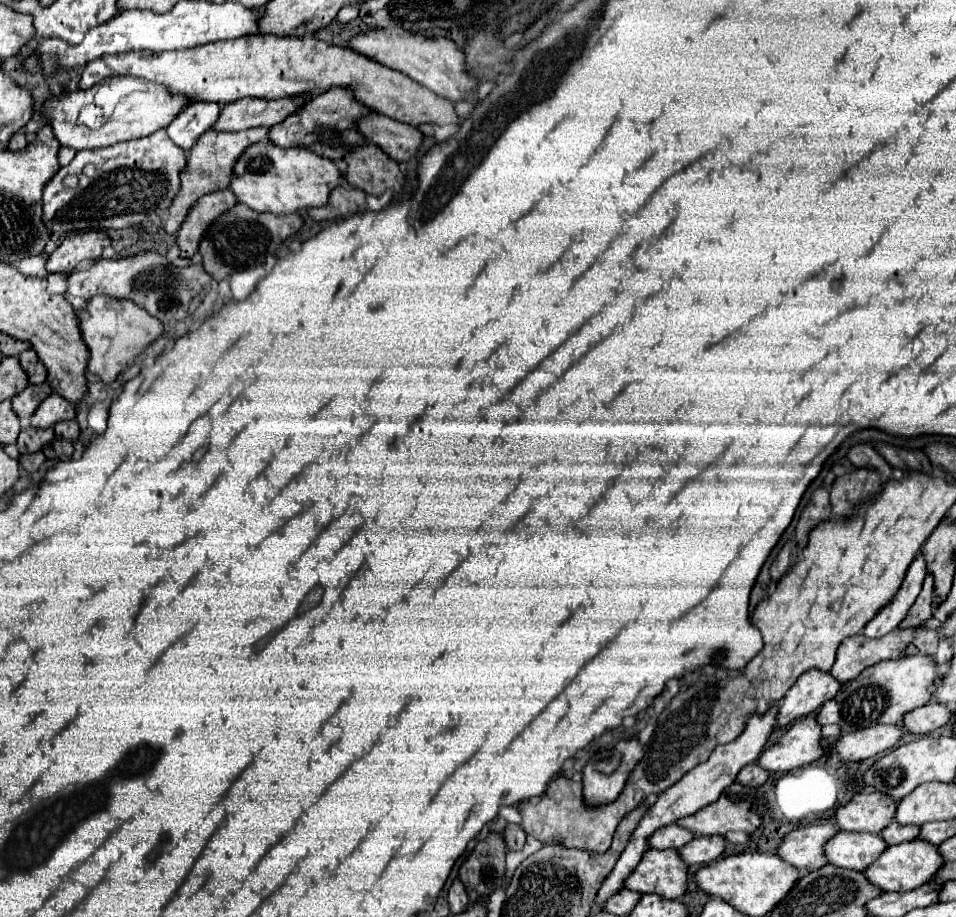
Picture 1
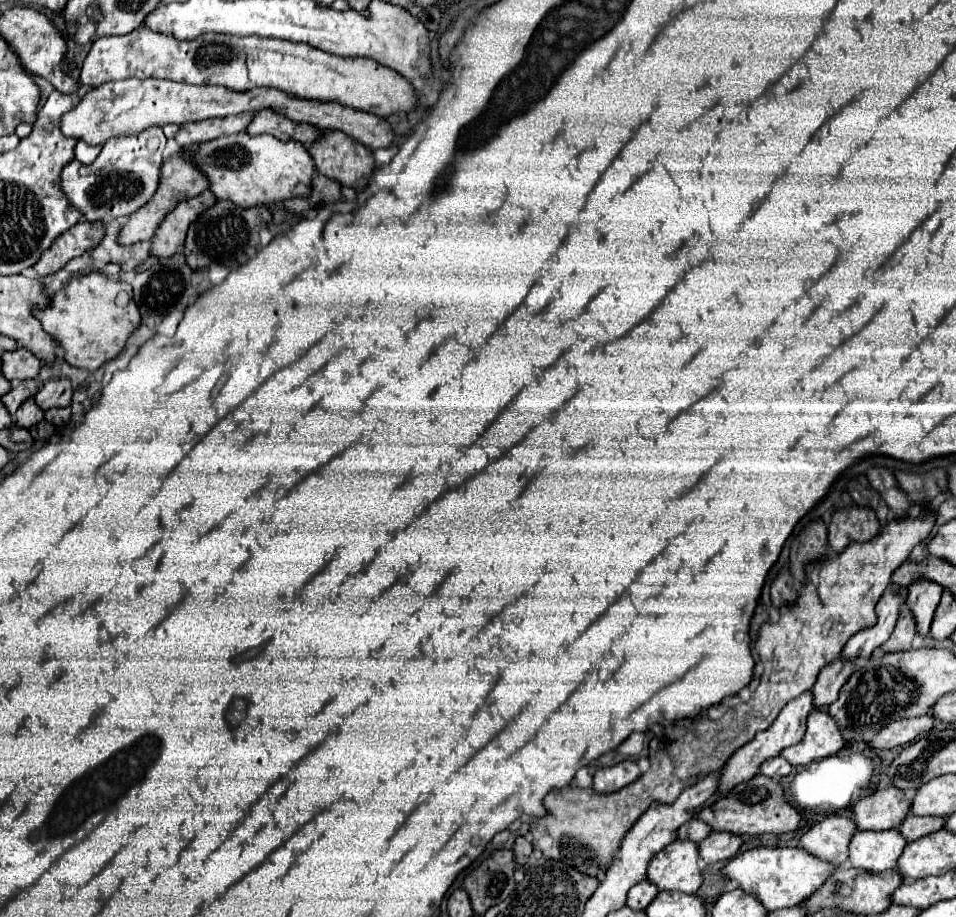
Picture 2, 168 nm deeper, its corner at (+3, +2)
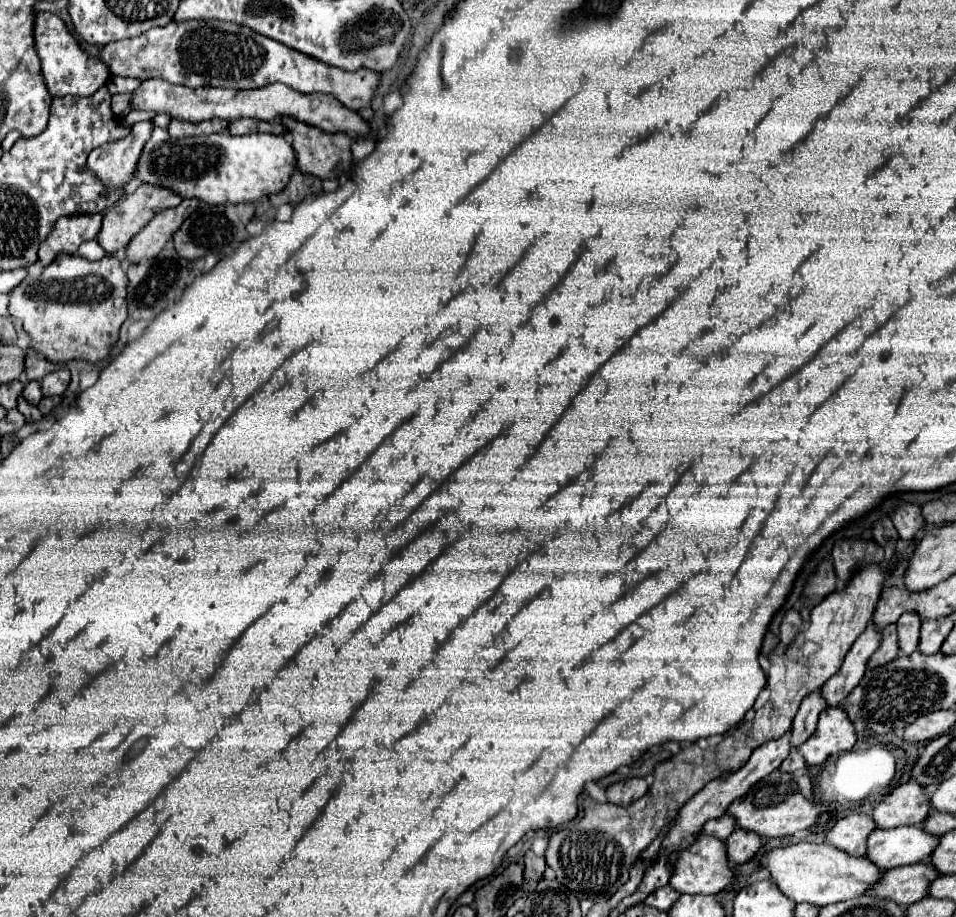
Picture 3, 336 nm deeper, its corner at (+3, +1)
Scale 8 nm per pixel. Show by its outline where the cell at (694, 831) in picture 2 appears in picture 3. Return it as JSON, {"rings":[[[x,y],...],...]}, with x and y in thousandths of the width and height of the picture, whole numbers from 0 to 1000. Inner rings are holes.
{"rings":[[[758,889],[758,891],[744,893],[742,897],[737,897],[737,911],[746,911],[754,917],[758,917],[767,906],[769,906],[769,891],[767,889]]]}

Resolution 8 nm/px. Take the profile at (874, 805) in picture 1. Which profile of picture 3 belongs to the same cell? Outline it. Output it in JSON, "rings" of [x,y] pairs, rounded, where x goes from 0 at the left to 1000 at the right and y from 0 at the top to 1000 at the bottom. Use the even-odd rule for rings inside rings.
{"rings":[[[951,852],[934,860],[913,884],[919,904],[934,904],[940,900],[965,900],[974,887],[972,869],[959,852]]]}

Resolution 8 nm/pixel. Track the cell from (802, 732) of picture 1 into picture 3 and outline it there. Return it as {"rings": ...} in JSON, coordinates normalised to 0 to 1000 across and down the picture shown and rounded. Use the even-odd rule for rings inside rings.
{"rings":[[[865,771],[857,780],[853,799],[836,815],[844,834],[859,834],[867,826],[890,819],[896,808],[894,793],[880,771]]]}

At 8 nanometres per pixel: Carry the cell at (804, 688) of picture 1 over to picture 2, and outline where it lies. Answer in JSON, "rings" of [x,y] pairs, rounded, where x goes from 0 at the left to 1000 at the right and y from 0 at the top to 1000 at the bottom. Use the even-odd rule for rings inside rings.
{"rings":[[[842,755],[838,757],[836,761],[829,761],[829,766],[823,766],[823,770],[817,774],[817,779],[813,781],[813,787],[809,787],[800,798],[792,800],[786,809],[781,809],[779,814],[775,814],[758,833],[758,840],[756,840],[756,846],[754,846],[754,855],[752,855],[752,862],[756,866],[760,866],[767,857],[775,855],[775,853],[781,853],[781,848],[788,848],[792,844],[792,838],[796,835],[796,831],[800,831],[802,827],[809,827],[809,824],[815,824],[815,820],[823,814],[829,814],[834,811],[840,800],[842,800],[842,785],[846,781],[846,776],[850,774],[850,755]]]}

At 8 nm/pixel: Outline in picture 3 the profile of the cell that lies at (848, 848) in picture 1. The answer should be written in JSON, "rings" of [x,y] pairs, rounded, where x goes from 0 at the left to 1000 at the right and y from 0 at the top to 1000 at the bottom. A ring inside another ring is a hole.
{"rings":[[[942,900],[926,906],[915,904],[913,911],[909,911],[907,935],[922,948],[936,948],[965,937],[970,939],[980,921],[982,913],[961,900]]]}

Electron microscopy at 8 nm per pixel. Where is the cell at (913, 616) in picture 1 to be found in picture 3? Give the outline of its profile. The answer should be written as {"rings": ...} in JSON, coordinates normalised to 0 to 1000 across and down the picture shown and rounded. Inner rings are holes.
{"rings":[[[934,682],[934,684],[926,684],[926,686],[924,686],[922,706],[911,714],[907,727],[909,727],[909,730],[922,727],[922,725],[934,721],[936,716],[938,716],[938,682]]]}

